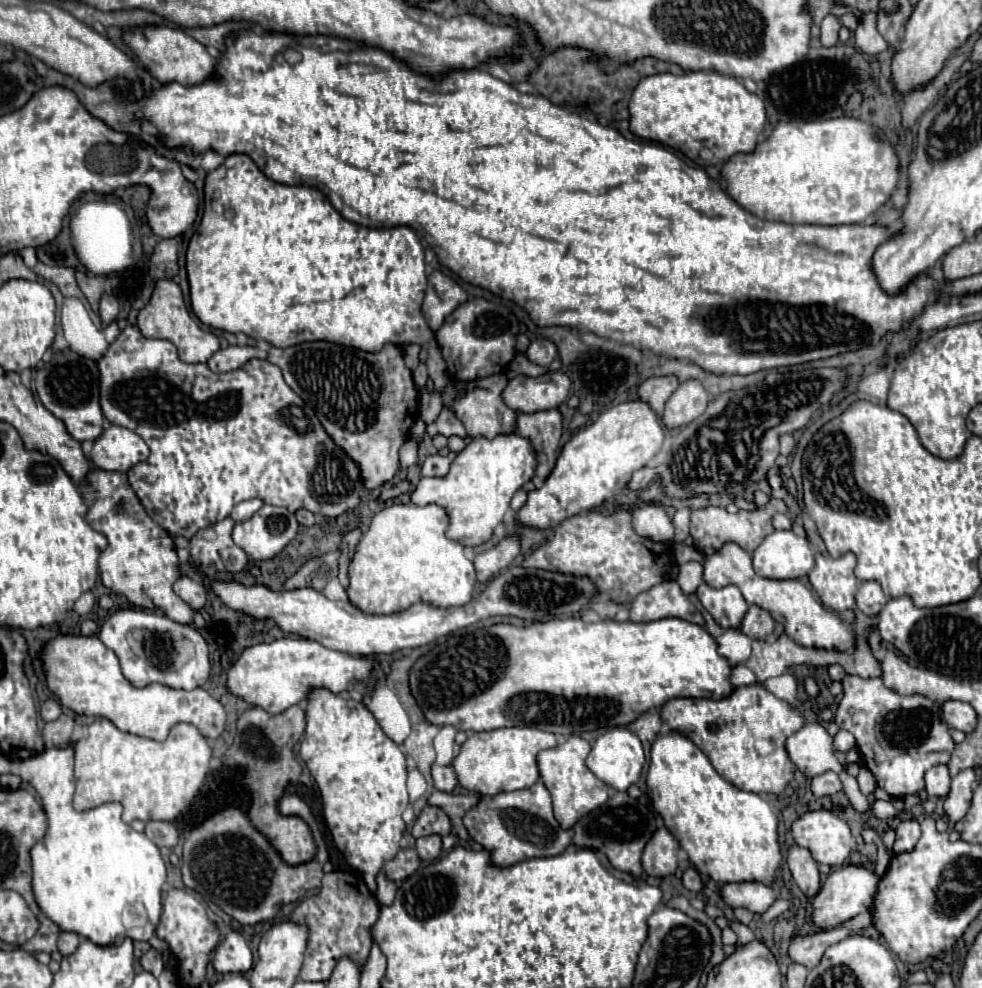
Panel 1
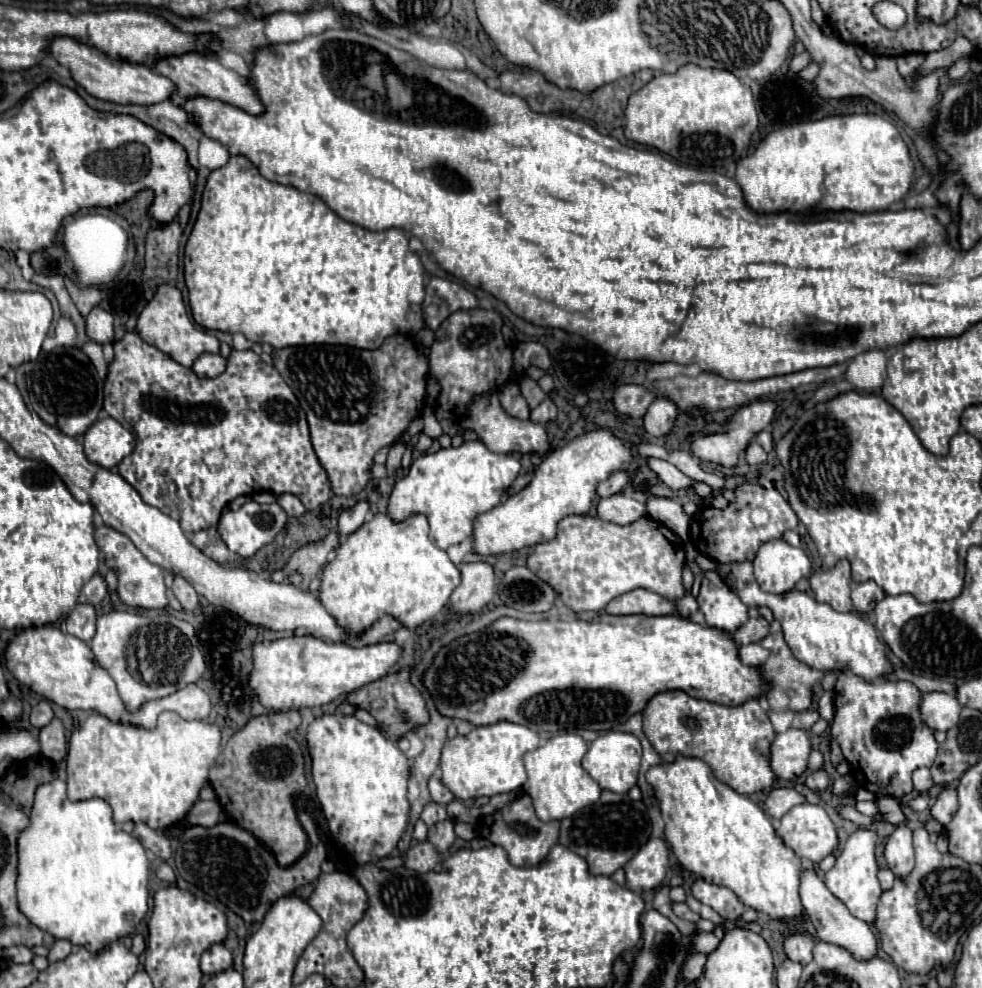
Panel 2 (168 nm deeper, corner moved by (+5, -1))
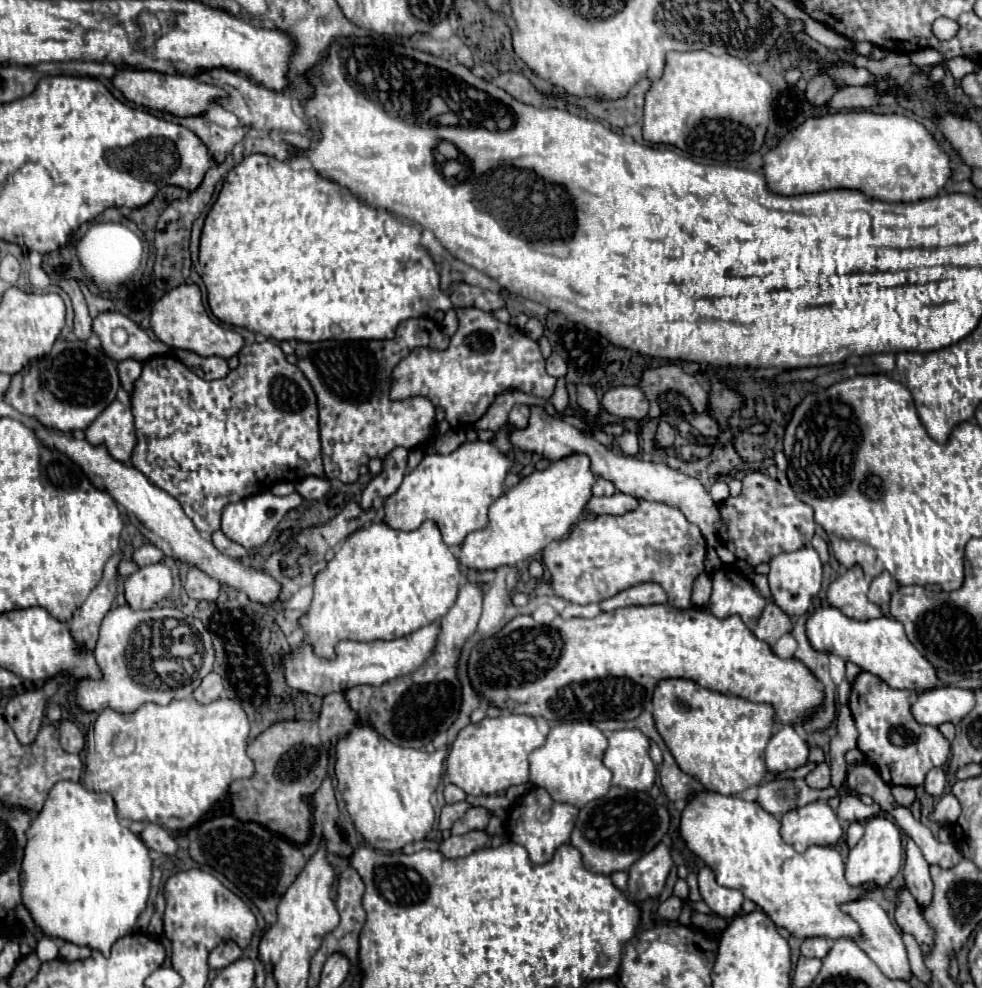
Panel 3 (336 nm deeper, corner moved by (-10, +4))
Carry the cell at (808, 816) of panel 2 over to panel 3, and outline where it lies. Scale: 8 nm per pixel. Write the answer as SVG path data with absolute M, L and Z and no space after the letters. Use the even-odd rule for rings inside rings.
M822 799L784 813L780 825L784 843L792 845L796 851L806 851L812 845L836 845L842 837L836 813Z

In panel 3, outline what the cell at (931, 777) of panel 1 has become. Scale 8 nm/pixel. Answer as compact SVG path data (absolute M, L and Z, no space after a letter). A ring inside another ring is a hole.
M932 769L928 775L926 775L926 781L924 781L924 789L928 795L932 797L940 797L946 789L946 773L944 769Z

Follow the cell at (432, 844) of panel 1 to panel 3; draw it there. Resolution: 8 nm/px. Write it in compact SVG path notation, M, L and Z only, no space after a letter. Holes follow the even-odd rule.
M470 807L462 819L458 819L452 827L452 835L464 835L474 829L484 829L488 825L490 813L484 807Z

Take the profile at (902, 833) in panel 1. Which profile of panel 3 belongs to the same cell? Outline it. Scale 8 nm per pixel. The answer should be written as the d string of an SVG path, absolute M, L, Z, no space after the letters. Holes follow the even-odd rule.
M908 839L906 841L906 867L904 867L904 879L906 879L906 887L912 893L912 897L916 899L916 903L920 905L920 909L928 907L928 903L932 901L932 879L928 873L928 863L922 857L920 847Z

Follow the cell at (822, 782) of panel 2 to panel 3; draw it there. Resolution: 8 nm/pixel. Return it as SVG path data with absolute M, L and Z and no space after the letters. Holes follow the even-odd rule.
M818 763L808 775L806 783L812 789L826 789L830 785L830 767L826 763Z

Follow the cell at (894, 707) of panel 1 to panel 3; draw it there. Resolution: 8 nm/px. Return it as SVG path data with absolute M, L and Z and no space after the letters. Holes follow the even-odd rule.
M862 671L852 685L850 709L860 733L858 749L870 759L880 777L892 787L922 785L926 773L936 765L942 767L950 755L950 743L936 727L920 725L914 721L910 705L916 701L916 697L916 691L890 689L880 677L866 671ZM934 755L938 755L938 761Z

